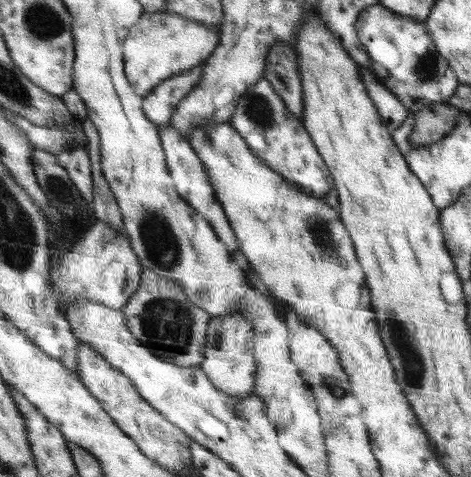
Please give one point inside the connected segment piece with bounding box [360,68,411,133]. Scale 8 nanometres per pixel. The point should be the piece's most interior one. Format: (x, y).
(392, 112)

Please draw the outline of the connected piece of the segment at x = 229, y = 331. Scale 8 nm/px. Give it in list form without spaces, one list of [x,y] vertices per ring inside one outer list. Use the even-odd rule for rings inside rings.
[[[232,311],[212,317],[207,325],[207,341],[204,360],[199,367],[206,373],[216,389],[238,399],[250,395],[254,388],[256,376],[256,359],[254,359],[254,325],[240,313]]]

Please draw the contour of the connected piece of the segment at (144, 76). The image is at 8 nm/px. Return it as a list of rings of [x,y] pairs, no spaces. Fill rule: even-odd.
[[[158,11],[144,13],[123,41],[123,59],[126,75],[135,87],[136,94],[145,97],[155,86],[176,74],[188,73],[203,65],[220,42],[220,29],[202,25],[183,16]]]

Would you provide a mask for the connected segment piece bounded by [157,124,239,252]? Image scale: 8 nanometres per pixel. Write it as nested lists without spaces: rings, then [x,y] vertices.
[[[170,124],[157,125],[157,127],[166,155],[168,169],[170,169],[170,176],[173,178],[178,194],[183,198],[184,202],[192,206],[192,209],[196,210],[203,219],[209,222],[220,242],[223,242],[230,252],[238,250],[239,244],[236,235],[228,222],[228,217],[224,213],[224,209],[222,209],[222,206],[216,200],[214,189],[210,184],[206,169],[204,168],[204,163],[198,158],[196,151],[192,149],[188,140],[180,136],[180,133]]]

